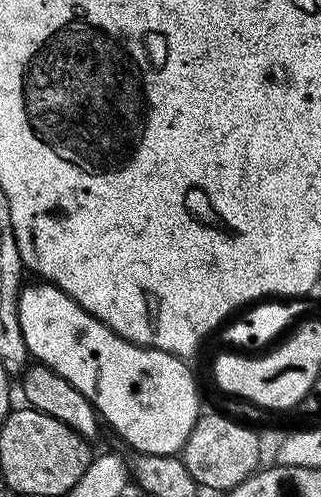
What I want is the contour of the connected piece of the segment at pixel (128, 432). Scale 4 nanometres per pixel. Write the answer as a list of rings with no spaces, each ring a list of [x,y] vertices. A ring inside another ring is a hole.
[[[35,283],[24,284],[19,293],[19,314],[21,315],[21,335],[25,335],[25,347],[29,347],[32,358],[38,364],[47,365],[57,371],[85,399],[89,399],[96,413],[107,421],[140,454],[152,453],[155,456],[178,454],[189,431],[193,431],[196,420],[201,416],[199,393],[195,377],[191,374],[188,362],[160,349],[149,349],[146,345],[135,345],[117,335],[108,325],[101,323],[77,304],[69,294],[56,285]]]

